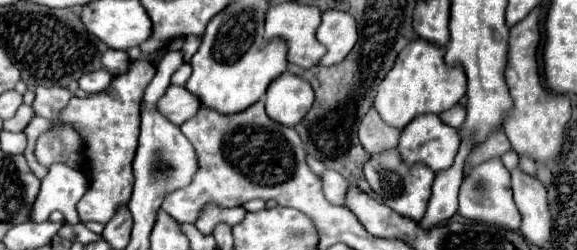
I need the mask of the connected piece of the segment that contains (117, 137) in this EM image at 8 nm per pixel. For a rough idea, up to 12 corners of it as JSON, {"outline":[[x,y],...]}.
{"outline":[[132,62],[60,112],[82,138],[82,222],[106,224],[134,186],[140,100],[156,68]]}

